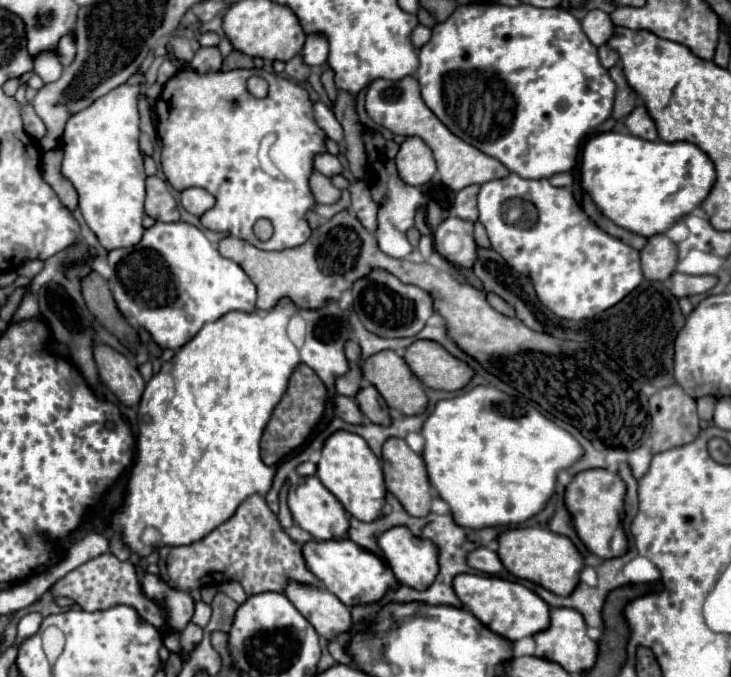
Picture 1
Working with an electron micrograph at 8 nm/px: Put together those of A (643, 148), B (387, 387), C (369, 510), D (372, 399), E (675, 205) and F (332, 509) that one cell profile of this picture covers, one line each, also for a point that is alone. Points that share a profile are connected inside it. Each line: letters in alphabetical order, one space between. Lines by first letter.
A E
B
C
D
F

